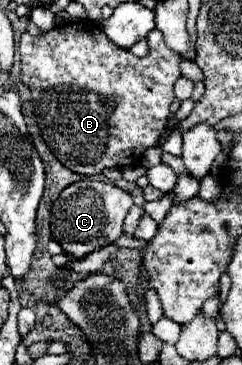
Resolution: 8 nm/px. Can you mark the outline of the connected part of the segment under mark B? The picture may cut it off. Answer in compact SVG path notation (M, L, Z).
M91 20L67 22L41 36L31 36L29 32L21 34L21 80L31 90L37 126L55 158L69 170L83 176L95 176L105 168L135 166L141 162L143 150L159 142L171 116L169 106L175 100L173 84L181 76L181 70L179 54L165 46L159 30L153 30L147 42L151 54L147 58L137 58L129 50L115 46L99 24Z

